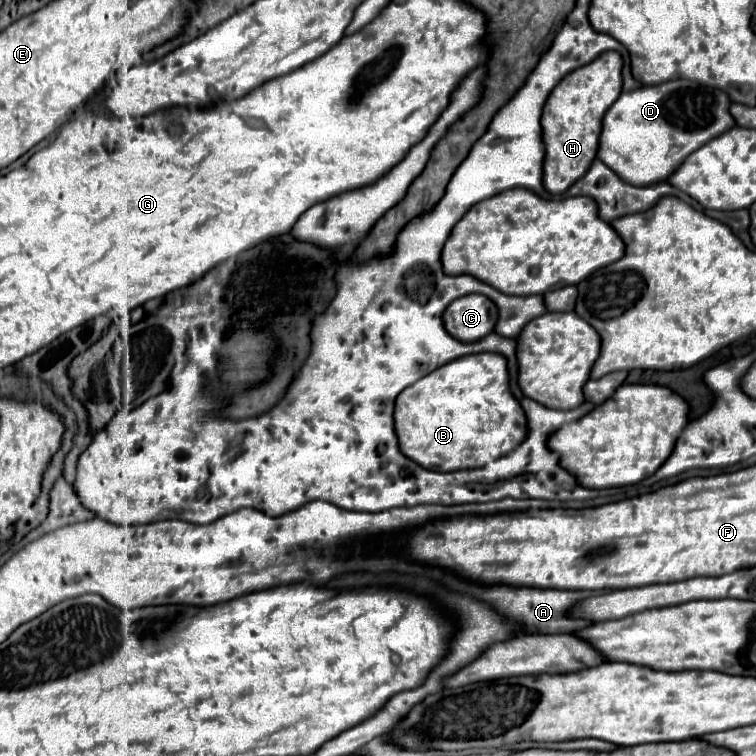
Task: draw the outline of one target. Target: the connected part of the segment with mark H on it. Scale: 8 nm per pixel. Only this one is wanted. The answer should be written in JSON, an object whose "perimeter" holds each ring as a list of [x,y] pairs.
{"perimeter":[[[617,51],[601,53],[591,63],[567,73],[549,93],[541,117],[545,143],[543,187],[549,193],[565,193],[577,179],[581,179],[581,175],[587,173],[595,159],[603,115],[621,93],[621,65],[623,61]]]}

